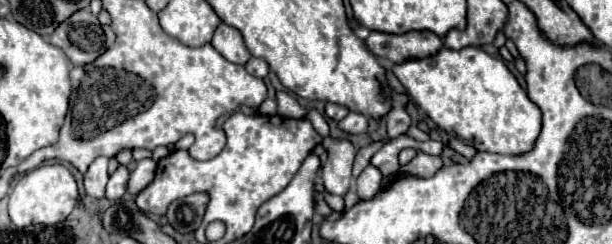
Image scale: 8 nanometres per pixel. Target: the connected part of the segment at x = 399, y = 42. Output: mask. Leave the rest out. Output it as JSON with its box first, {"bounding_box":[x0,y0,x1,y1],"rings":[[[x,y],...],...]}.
{"bounding_box":[365,31,441,63],"rings":[[[371,31],[365,45],[377,57],[403,63],[405,59],[421,59],[433,55],[441,47],[441,39],[431,31],[407,31],[403,35],[391,35]]]}

